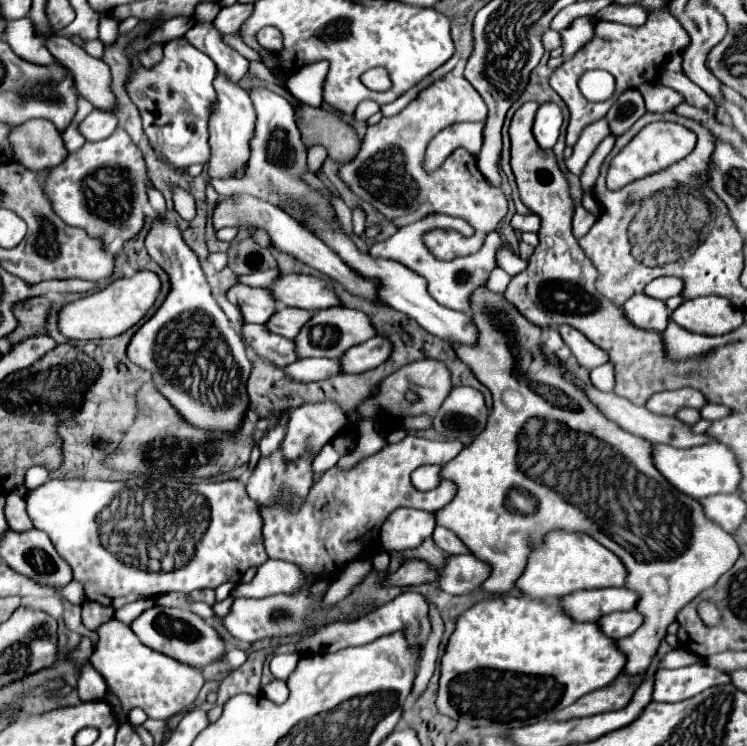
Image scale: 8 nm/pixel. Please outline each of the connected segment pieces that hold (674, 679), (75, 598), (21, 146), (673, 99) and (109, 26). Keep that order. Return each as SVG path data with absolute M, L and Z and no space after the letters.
M692 664L676 670L658 670L652 700L680 702L704 692L706 688L728 682L730 682L728 674L702 664Z
M70 582L60 594L62 594L64 600L68 600L68 602L72 602L72 604L82 604L82 602L86 600L84 588L82 588L82 584L78 586L78 582Z
M28 120L12 130L14 160L30 170L44 170L66 158L62 134L48 120Z
M645 83L639 86L638 90L648 90L642 94L648 104L648 112L666 112L682 102L682 96L678 92L660 83Z
M108 12L100 14L100 40L106 46L112 46L114 40L118 40L118 22L112 20Z

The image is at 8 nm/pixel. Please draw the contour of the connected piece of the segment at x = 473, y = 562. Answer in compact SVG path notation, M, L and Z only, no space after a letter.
M470 554L448 556L444 568L438 574L438 588L452 596L468 594L486 580L488 570L488 564Z

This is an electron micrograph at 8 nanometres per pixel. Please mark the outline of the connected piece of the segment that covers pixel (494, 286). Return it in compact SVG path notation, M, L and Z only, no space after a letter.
M500 267L495 268L490 274L488 288L496 293L504 294L511 280L511 277Z

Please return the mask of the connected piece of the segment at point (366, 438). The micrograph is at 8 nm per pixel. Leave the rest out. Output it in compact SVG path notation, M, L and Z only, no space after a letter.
M360 420L358 426L360 426L360 442L358 442L358 446L356 446L350 454L346 454L346 456L342 456L342 458L338 460L336 468L340 468L340 470L348 470L354 462L360 462L360 460L372 456L374 452L382 450L382 448L388 444L385 437L378 436L378 434L374 432L372 422Z

